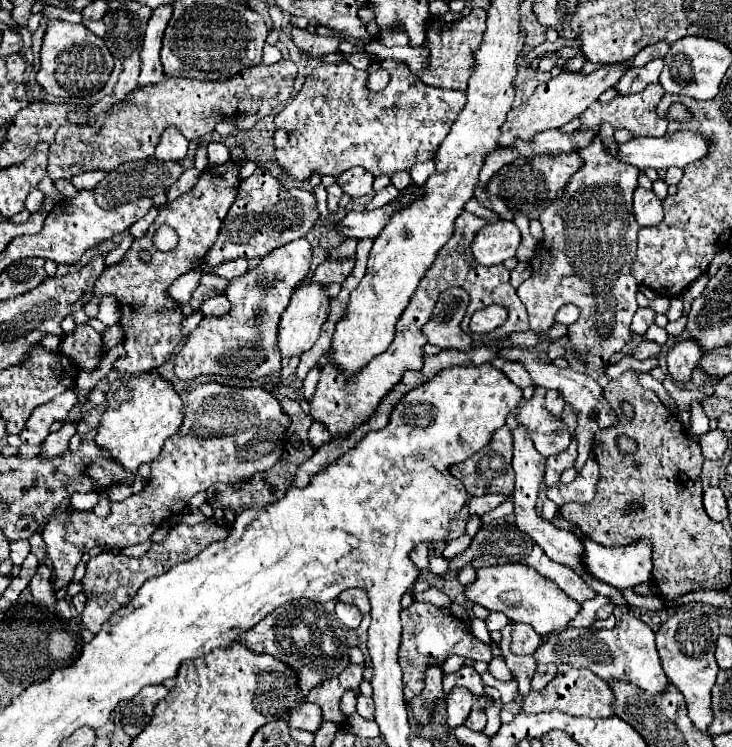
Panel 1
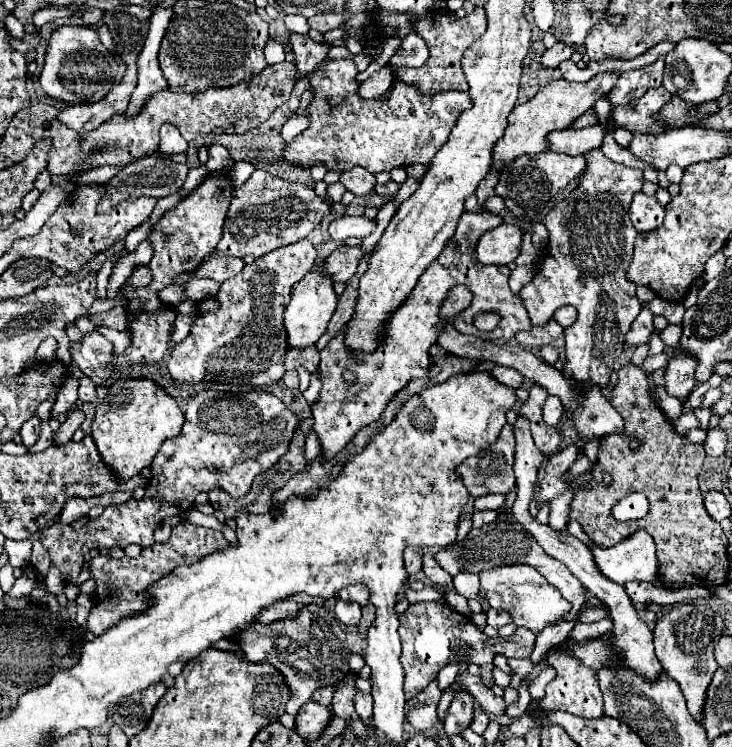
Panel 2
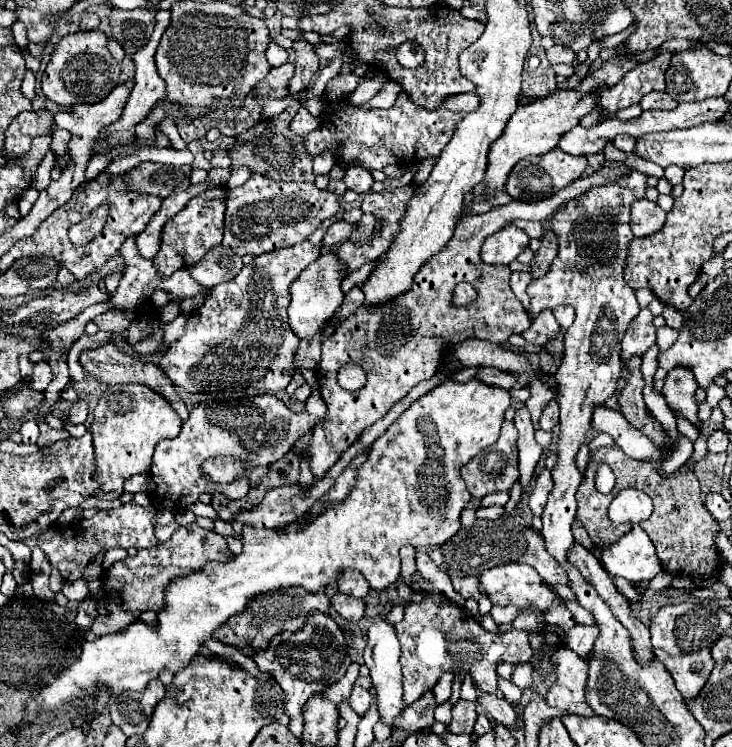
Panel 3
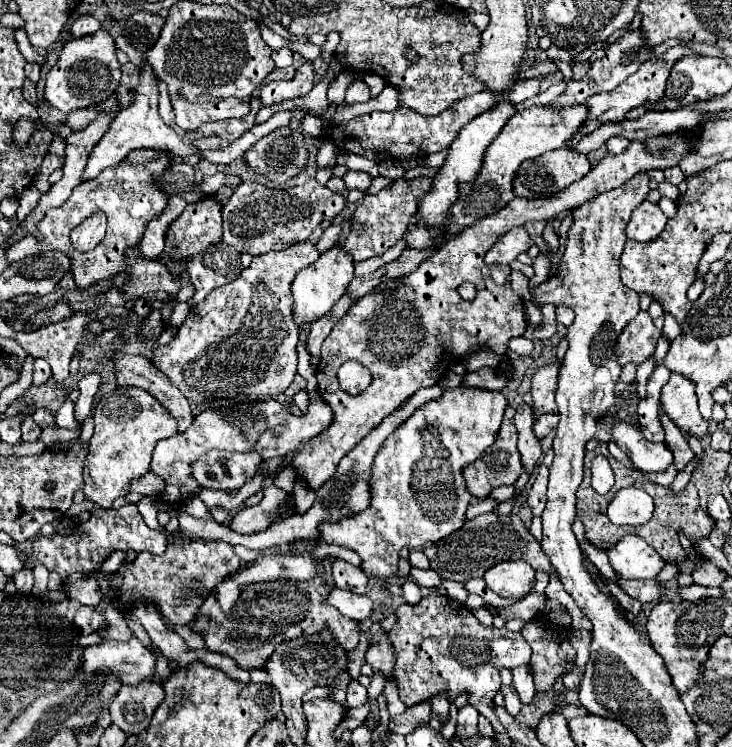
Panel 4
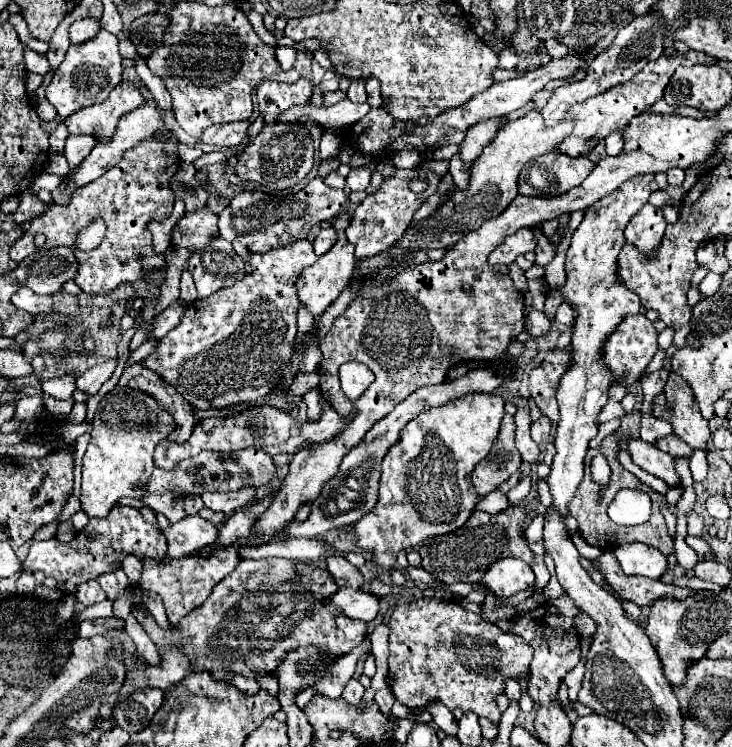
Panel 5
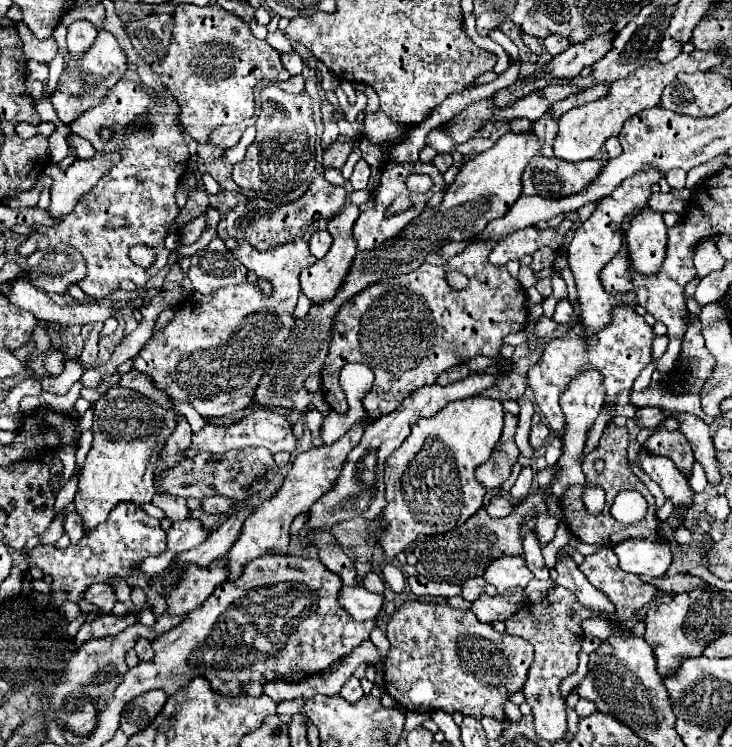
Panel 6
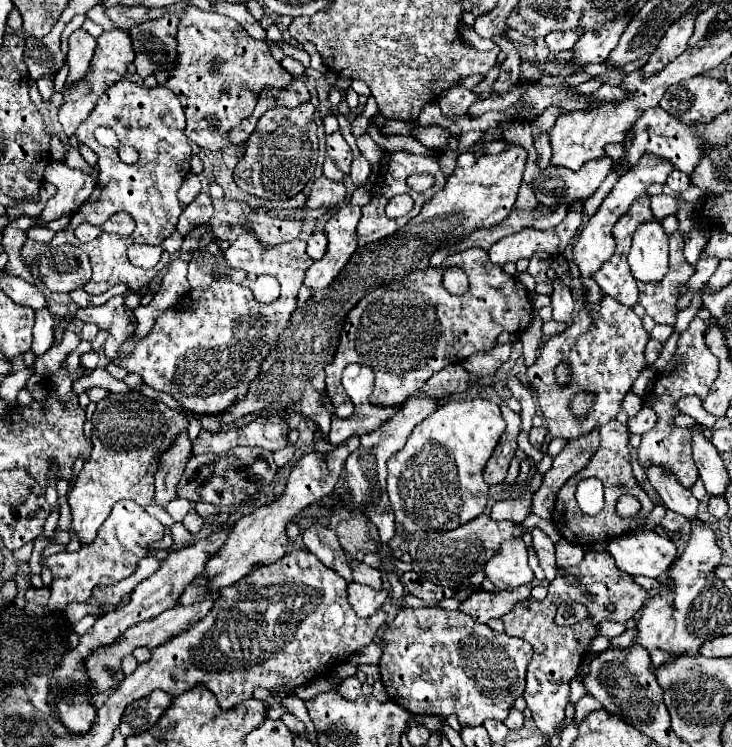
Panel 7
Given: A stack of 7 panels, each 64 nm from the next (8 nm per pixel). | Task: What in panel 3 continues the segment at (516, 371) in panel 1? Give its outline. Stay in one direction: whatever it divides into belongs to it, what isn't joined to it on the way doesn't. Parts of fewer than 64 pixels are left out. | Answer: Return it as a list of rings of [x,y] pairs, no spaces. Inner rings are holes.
[[[480,368],[476,372],[476,378],[480,378],[480,382],[484,382],[488,386],[496,386],[496,388],[504,388],[504,390],[510,390],[514,380],[516,380],[514,374],[502,372],[502,370],[496,370],[496,368]]]

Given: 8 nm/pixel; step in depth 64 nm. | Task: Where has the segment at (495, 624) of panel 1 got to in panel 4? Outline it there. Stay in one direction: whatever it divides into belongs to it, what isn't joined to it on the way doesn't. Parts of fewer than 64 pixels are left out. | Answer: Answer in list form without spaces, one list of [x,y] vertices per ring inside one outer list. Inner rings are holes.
[[[536,572],[536,584],[534,590],[528,598],[508,606],[508,608],[500,608],[498,614],[502,620],[512,620],[512,618],[534,618],[544,610],[546,598],[544,598],[544,588],[548,586],[548,574],[546,572]]]

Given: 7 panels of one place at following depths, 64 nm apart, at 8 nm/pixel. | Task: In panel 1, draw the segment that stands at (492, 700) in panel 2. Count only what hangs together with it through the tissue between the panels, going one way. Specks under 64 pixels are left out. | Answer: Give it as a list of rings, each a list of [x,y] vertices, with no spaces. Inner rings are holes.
[[[464,666],[462,670],[444,676],[444,698],[447,698],[450,690],[452,690],[454,686],[464,686],[464,688],[468,688],[474,696],[480,696],[480,698],[484,698],[486,702],[490,702],[490,696],[488,696],[486,690],[484,690],[484,682],[482,682],[480,674],[478,674],[472,666]]]

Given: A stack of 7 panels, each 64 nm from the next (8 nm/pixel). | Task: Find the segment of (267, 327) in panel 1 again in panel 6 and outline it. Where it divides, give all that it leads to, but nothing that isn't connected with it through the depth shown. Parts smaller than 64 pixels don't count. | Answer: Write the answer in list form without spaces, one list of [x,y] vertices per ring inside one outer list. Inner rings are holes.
[[[302,238],[274,250],[256,250],[250,242],[238,240],[232,256],[246,264],[258,278],[274,286],[272,296],[264,296],[256,282],[222,286],[212,294],[194,294],[178,304],[176,316],[144,344],[132,368],[146,374],[156,388],[170,398],[188,402],[202,418],[214,420],[252,406],[252,396],[260,376],[268,370],[282,342],[294,330],[294,308],[300,294],[300,272],[316,258]]]

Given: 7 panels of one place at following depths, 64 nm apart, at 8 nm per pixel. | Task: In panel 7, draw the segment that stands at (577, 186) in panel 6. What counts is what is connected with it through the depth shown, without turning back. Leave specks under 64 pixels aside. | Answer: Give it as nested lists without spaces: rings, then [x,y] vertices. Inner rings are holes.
[[[524,146],[524,148],[528,150],[524,180],[534,180],[536,182],[536,198],[538,198],[540,204],[546,204],[546,206],[584,202],[586,198],[590,198],[598,190],[598,186],[602,184],[602,180],[606,178],[606,174],[610,172],[610,166],[612,166],[612,160],[604,156],[604,158],[586,162],[578,172],[572,172],[568,168],[554,168],[554,166],[548,166],[544,172],[540,172],[540,168],[536,166],[536,150],[534,150],[534,146]]]

